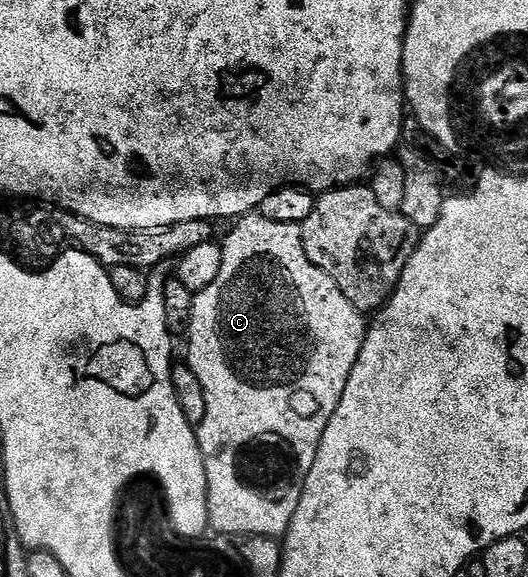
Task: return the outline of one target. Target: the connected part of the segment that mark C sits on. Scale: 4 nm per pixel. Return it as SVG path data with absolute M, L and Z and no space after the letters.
M247 214L241 217L235 224L238 225L227 234L226 240L223 239L221 241L224 266L220 266L220 274L216 277L216 282L212 282L212 286L208 286L203 292L195 295L192 322L190 323L188 333L190 341L186 344L186 356L184 356L184 360L185 363L190 365L192 374L196 374L196 378L200 378L200 386L204 386L204 402L208 402L208 411L204 413L204 422L197 425L196 435L198 437L198 445L202 451L202 461L206 464L206 497L208 498L208 514L210 515L209 527L211 529L215 528L213 530L215 533L222 533L224 535L272 536L282 538L285 537L286 531L290 528L292 518L296 514L296 506L300 506L302 482L308 478L308 470L312 470L312 462L316 462L316 450L320 450L320 438L324 438L324 430L328 430L328 422L332 418L332 414L336 414L336 406L340 406L340 398L344 398L344 386L348 386L348 374L352 374L352 366L356 366L356 358L360 358L360 350L364 346L368 320L363 313L356 310L356 306L352 306L352 302L348 302L348 298L344 298L340 286L336 286L334 279L328 274L324 274L324 270L317 268L308 258L308 254L304 254L302 229L299 225L272 222L272 218L264 218L260 214Z

